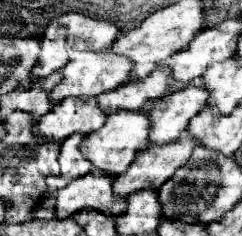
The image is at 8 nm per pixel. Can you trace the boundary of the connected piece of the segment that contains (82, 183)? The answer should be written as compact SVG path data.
M92 171L72 181L68 187L58 191L56 217L64 219L70 213L76 213L82 209L96 209L114 217L122 215L128 207L128 199L114 193L112 189L114 181L116 177L104 171Z

